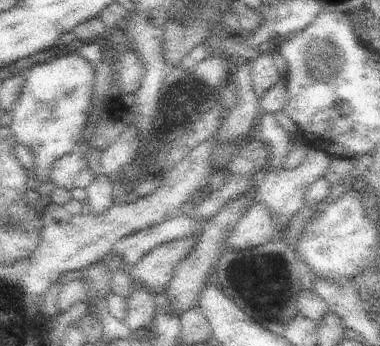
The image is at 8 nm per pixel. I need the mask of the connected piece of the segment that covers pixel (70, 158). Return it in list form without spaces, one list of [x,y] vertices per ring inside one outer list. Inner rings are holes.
[[[81,149],[79,153],[69,153],[53,163],[51,179],[57,187],[65,187],[67,191],[71,191],[75,187],[87,189],[93,183],[97,173],[93,173],[89,169],[83,153],[85,153],[85,149]]]

